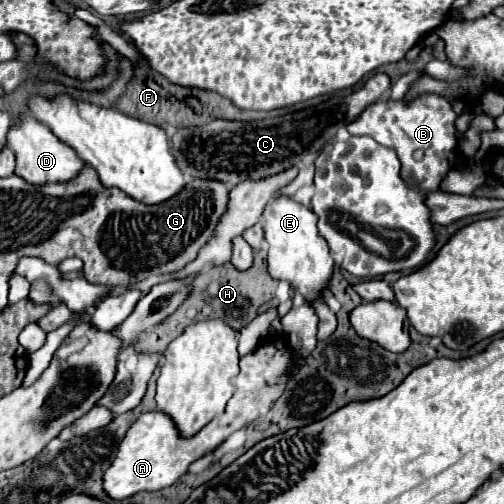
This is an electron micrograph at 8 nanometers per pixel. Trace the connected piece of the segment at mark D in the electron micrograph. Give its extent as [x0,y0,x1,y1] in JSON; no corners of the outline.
[7,114,85,184]

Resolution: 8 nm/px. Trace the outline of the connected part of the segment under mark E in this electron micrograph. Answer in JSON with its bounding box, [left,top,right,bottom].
[263,196,333,300]

